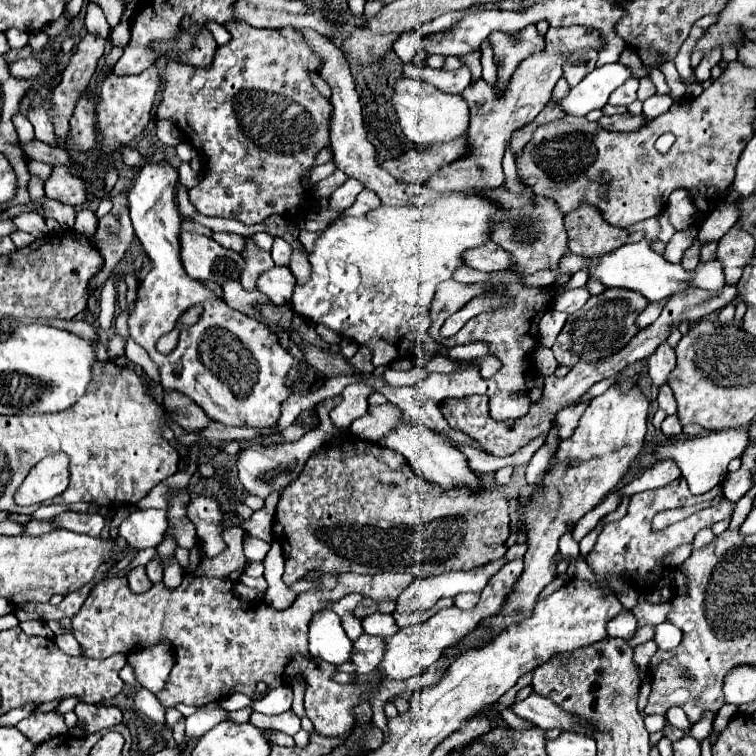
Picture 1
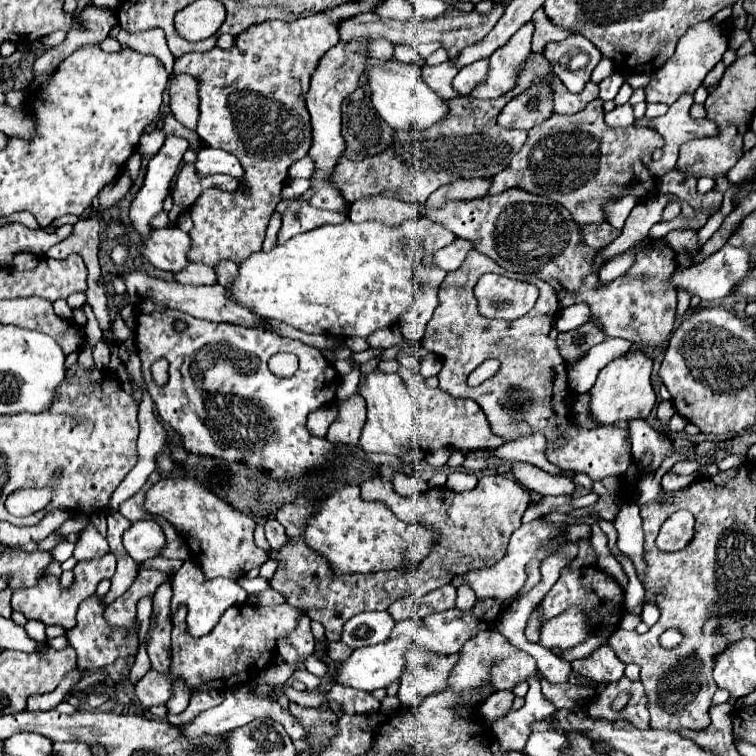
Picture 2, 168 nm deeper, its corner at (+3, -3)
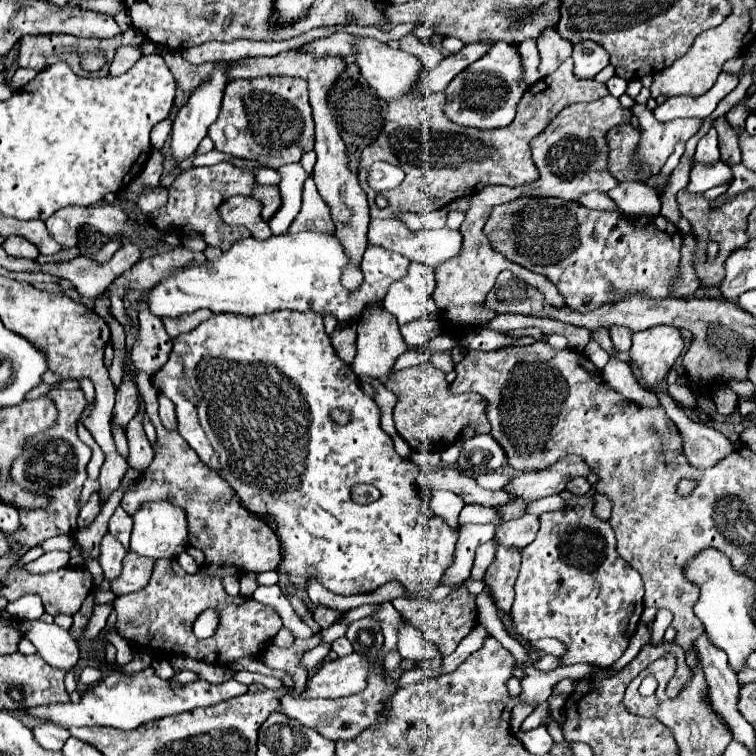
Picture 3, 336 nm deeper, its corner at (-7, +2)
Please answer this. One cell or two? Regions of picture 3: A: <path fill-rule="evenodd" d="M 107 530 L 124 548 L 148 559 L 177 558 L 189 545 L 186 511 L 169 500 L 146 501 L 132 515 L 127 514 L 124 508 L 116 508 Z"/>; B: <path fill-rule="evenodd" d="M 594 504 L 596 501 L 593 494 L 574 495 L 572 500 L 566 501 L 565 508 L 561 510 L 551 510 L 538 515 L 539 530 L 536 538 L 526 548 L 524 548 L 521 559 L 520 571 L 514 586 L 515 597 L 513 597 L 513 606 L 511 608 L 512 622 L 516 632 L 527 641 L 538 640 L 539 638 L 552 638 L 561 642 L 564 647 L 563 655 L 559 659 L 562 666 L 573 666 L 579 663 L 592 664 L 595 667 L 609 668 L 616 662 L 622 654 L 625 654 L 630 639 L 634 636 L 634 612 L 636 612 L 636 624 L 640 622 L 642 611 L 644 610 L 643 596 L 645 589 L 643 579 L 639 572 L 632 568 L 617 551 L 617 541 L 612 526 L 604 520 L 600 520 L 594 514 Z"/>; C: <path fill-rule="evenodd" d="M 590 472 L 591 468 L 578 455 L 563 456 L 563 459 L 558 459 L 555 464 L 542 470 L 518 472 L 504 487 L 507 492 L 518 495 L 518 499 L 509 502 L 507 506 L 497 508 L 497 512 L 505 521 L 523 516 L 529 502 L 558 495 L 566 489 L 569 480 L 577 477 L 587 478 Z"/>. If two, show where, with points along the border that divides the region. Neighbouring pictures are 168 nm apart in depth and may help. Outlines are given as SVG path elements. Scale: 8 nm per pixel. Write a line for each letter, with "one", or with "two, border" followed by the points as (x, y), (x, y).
A: two, border (131, 515), (132, 526), (128, 549)
B: one
C: one

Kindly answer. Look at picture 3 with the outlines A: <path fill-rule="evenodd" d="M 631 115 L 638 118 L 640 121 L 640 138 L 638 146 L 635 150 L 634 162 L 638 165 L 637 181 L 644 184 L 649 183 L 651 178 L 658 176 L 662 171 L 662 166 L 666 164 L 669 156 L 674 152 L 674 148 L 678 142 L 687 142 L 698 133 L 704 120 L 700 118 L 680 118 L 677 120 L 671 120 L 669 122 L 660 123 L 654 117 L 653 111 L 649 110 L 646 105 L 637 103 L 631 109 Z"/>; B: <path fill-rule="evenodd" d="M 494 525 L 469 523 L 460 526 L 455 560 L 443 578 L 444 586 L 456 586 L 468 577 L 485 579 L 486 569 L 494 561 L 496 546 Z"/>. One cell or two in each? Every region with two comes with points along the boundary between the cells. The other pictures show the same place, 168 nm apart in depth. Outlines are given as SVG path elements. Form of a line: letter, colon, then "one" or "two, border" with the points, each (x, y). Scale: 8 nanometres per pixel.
A: one
B: two, border (493, 540), (484, 541), (475, 550), (470, 570), (471, 576)

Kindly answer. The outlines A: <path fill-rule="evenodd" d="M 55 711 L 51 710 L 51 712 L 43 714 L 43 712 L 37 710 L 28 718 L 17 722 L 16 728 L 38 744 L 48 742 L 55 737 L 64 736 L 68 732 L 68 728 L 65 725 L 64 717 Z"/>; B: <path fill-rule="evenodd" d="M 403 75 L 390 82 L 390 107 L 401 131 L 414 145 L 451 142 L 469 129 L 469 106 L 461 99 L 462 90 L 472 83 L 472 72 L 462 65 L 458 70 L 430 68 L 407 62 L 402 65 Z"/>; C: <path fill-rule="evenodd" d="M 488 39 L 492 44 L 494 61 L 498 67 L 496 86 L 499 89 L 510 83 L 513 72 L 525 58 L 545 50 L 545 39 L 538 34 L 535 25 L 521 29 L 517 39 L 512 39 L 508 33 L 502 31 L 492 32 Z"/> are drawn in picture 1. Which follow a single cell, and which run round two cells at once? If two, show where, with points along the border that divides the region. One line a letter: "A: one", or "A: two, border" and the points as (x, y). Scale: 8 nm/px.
A: one
B: two, border (403, 74), (422, 78), (447, 93), (459, 95)
C: one

